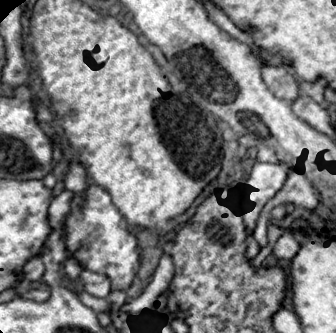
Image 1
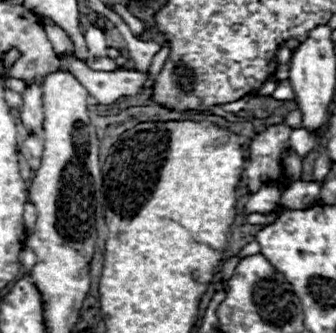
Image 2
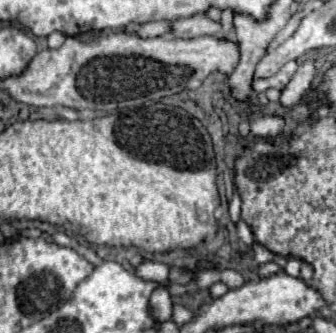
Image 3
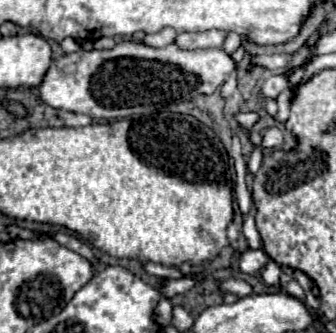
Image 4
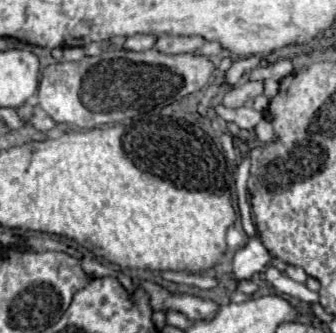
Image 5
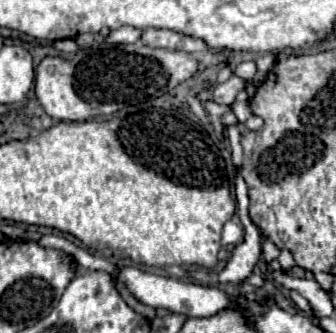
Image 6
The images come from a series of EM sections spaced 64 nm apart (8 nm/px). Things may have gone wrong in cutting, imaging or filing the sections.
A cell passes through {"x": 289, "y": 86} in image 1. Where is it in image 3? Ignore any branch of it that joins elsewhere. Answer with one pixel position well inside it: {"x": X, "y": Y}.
{"x": 151, "y": 29}

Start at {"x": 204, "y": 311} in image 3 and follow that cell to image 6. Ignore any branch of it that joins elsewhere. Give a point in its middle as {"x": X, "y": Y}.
{"x": 230, "y": 331}

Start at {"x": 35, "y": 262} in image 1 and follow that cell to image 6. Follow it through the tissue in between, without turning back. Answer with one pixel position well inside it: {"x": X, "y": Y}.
{"x": 165, "y": 330}

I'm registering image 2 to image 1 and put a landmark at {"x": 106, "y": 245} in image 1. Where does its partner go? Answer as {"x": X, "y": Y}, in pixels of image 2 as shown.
{"x": 268, "y": 159}

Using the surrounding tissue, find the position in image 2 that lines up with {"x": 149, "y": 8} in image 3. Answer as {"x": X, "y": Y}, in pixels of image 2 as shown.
{"x": 12, "y": 163}

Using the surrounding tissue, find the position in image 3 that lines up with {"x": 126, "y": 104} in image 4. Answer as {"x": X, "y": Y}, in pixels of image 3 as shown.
{"x": 112, "y": 99}

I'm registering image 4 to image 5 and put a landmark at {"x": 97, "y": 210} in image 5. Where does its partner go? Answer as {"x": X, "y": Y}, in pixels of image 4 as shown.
{"x": 101, "y": 205}

